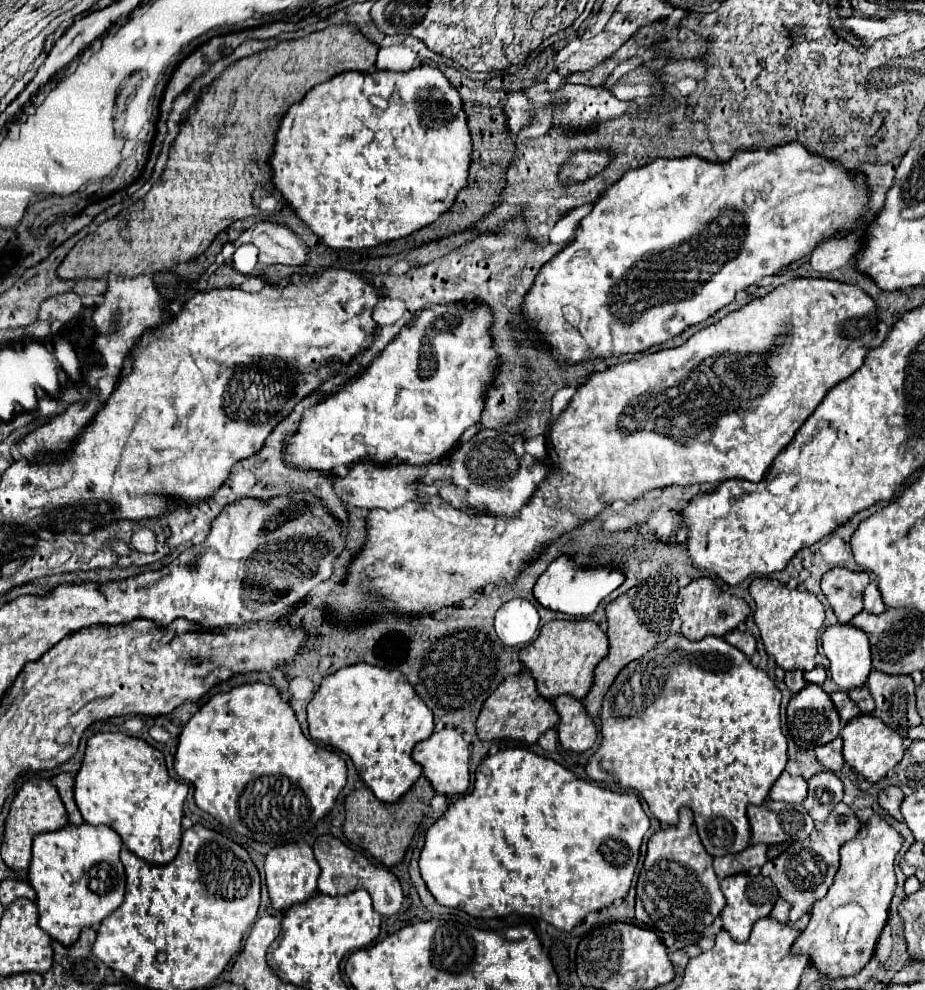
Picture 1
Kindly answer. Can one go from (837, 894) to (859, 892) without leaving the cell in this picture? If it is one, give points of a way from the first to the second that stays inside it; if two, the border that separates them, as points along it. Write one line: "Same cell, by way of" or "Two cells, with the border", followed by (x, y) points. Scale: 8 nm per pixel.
Same cell, by way of (848, 894)

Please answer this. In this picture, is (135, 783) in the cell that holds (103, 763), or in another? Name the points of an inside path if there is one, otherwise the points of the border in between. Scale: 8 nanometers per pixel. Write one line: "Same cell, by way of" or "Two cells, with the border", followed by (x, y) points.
Same cell, by way of (119, 780)

